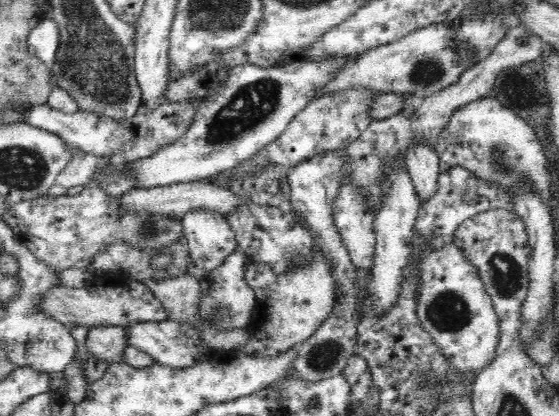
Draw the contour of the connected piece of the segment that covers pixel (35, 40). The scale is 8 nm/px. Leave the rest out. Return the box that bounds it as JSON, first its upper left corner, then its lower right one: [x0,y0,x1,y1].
[28,18,60,70]

